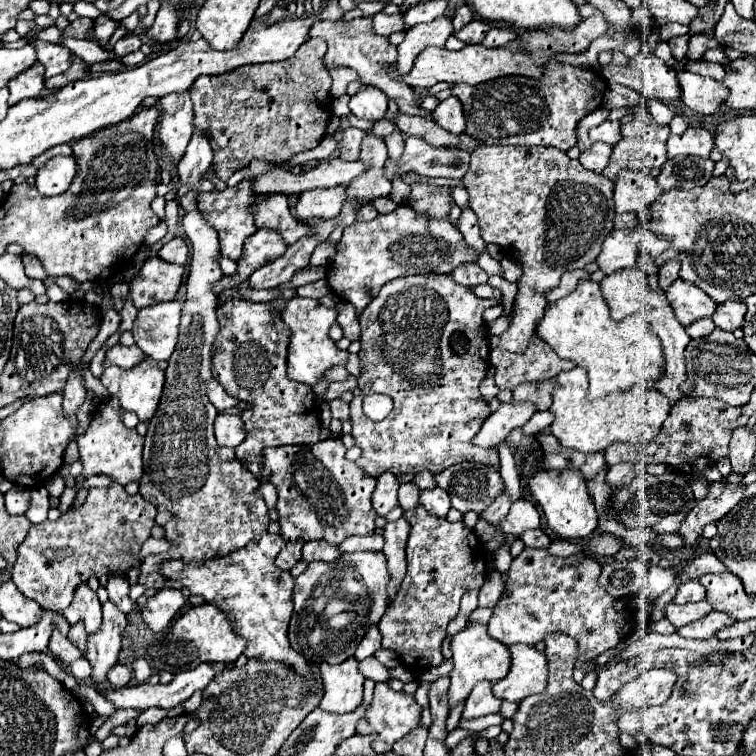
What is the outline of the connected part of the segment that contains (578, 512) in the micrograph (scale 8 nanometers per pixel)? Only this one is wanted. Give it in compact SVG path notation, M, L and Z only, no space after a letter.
M557 469L557 471L537 471L529 481L531 495L545 513L547 525L561 539L583 539L591 535L597 527L597 513L593 501L585 489L585 477L577 469Z

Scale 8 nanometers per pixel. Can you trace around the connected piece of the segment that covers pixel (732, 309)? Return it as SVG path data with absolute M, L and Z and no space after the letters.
M725 301L725 303L717 305L717 311L711 319L719 329L735 331L743 325L745 311L747 311L747 307L745 307L743 301Z

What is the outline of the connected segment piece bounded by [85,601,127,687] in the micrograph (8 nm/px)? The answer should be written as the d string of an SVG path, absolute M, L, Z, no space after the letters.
M111 601L103 603L103 623L93 635L87 635L87 659L93 665L91 679L97 687L107 683L107 671L117 663L121 651L121 637L127 627L127 615L121 613Z

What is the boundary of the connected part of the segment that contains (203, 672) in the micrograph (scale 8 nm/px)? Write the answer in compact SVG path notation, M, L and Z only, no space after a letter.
M203 663L193 671L175 675L169 685L141 683L121 689L97 689L97 693L103 695L109 703L113 703L115 709L139 709L139 711L145 711L149 707L173 709L179 703L187 701L191 693L199 689L203 691L205 685L213 679L213 675L215 671L211 669L211 663Z

